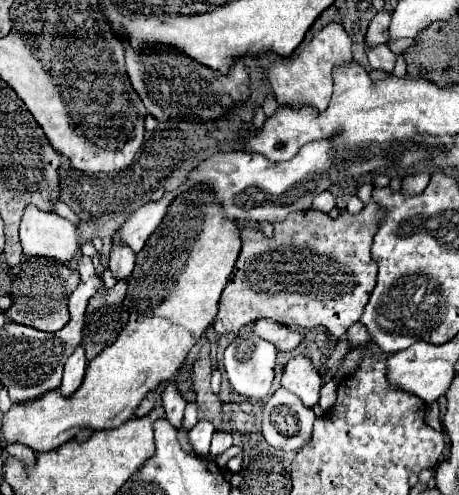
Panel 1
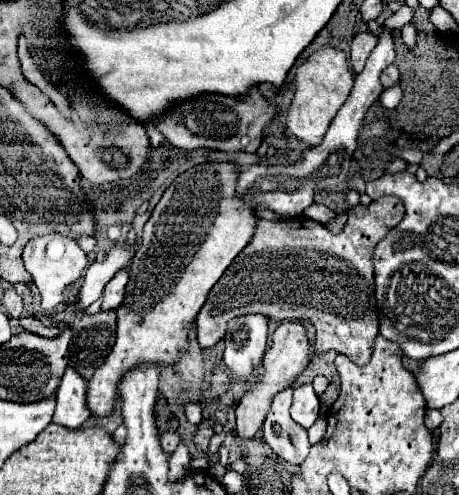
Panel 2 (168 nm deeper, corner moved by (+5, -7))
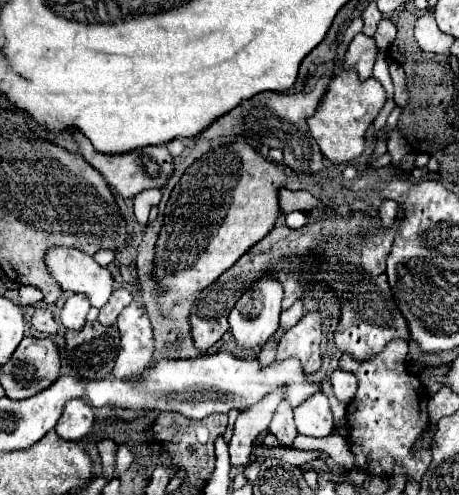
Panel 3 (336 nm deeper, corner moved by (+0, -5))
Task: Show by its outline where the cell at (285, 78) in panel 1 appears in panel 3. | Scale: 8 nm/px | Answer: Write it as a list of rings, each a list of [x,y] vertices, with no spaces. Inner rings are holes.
[[[342,69],[340,73],[336,73],[326,95],[322,97],[318,111],[314,113],[314,117],[308,119],[310,133],[320,145],[324,157],[334,165],[358,159],[364,151],[366,131],[378,117],[384,103],[386,103],[386,91],[374,77],[360,81],[354,71]]]

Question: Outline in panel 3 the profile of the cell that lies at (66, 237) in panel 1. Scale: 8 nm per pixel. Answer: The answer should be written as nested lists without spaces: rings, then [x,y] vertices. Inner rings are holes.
[[[56,247],[46,255],[46,267],[64,291],[84,293],[92,307],[102,307],[114,293],[114,275],[78,249]]]

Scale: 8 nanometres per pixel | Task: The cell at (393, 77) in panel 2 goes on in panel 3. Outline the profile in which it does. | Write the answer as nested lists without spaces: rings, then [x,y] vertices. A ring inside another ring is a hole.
[[[390,63],[390,75],[392,75],[392,81],[394,81],[394,103],[398,107],[406,107],[410,93],[406,89],[406,75],[404,75],[402,65]]]

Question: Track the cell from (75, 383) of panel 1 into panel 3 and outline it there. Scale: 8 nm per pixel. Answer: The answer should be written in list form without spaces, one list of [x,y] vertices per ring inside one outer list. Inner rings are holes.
[[[74,399],[64,407],[64,413],[56,423],[56,433],[62,439],[78,441],[92,429],[92,425],[94,425],[92,407],[88,407],[80,399]]]

